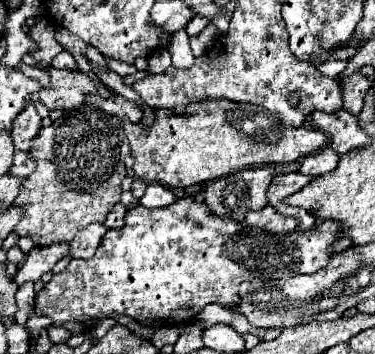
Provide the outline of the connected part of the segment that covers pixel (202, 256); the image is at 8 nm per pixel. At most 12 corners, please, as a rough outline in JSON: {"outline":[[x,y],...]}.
{"outline":[[204,202],[136,206],[34,296],[71,335],[192,322],[326,266],[340,226],[272,236]]}

